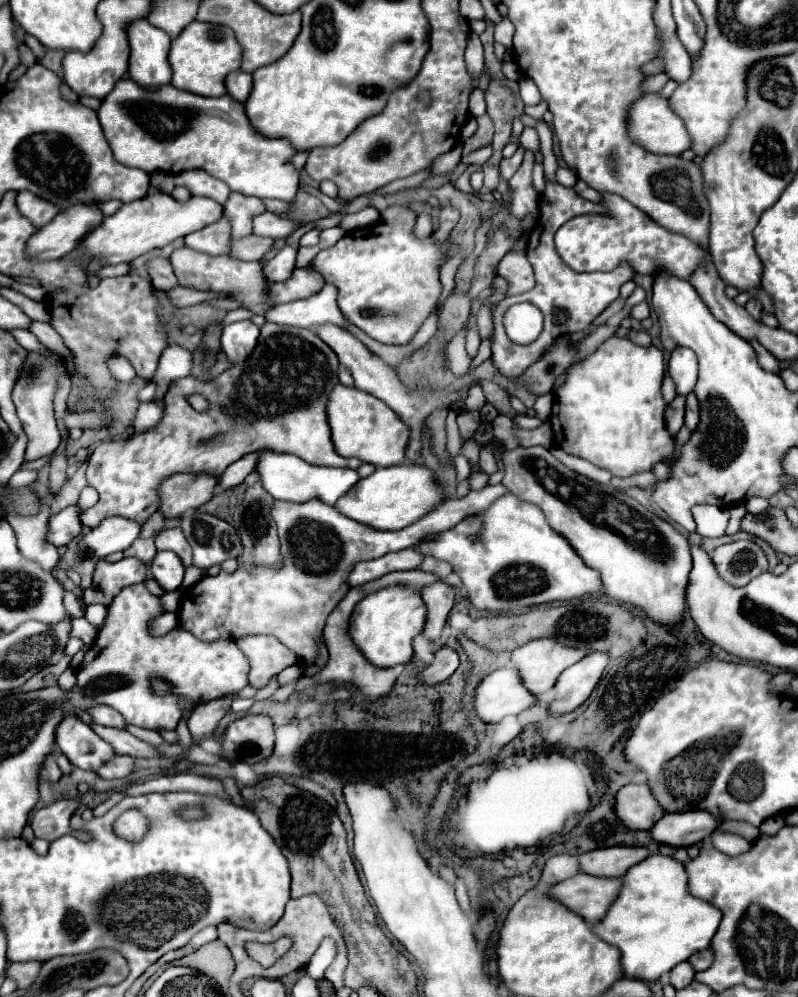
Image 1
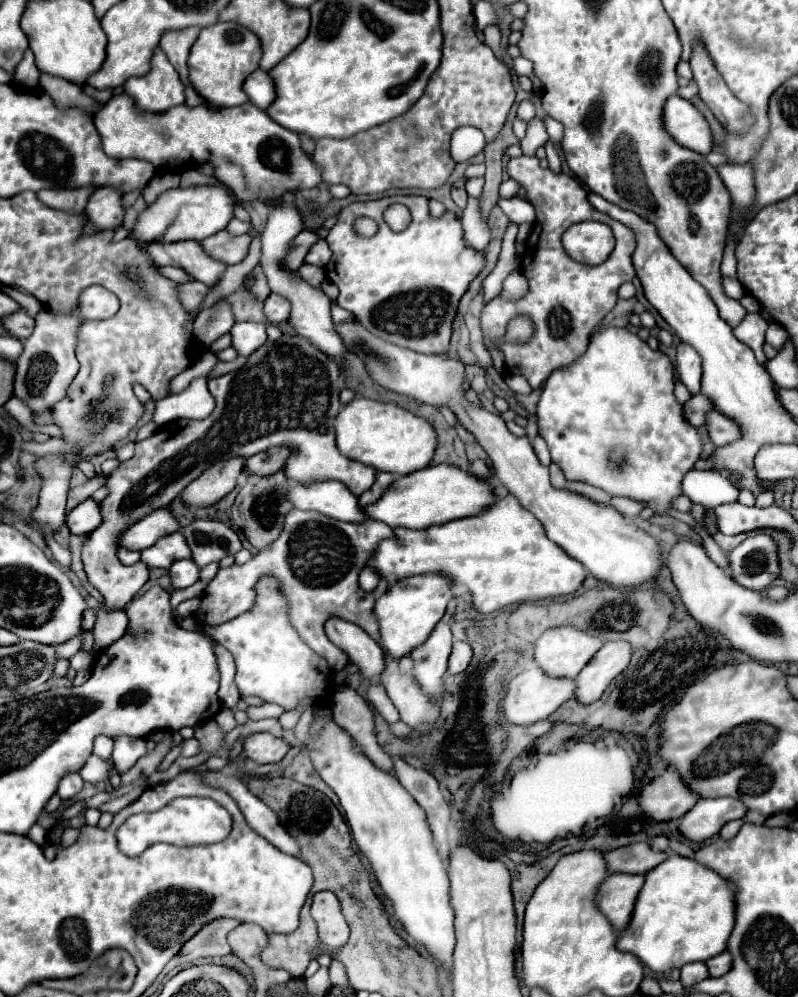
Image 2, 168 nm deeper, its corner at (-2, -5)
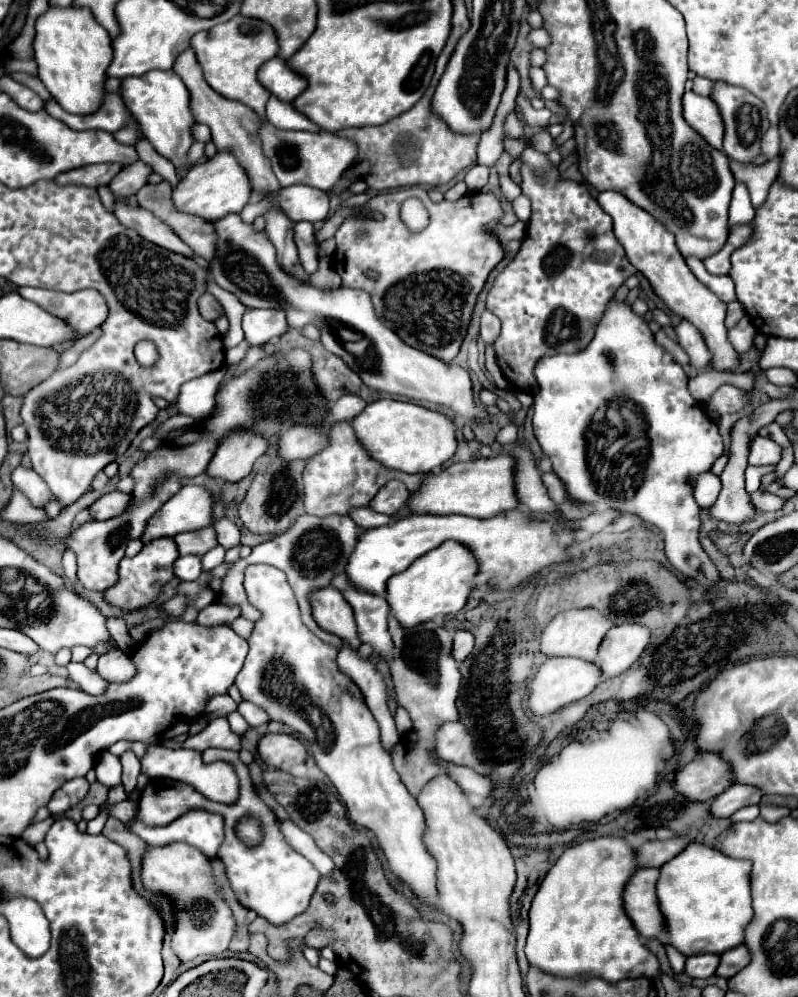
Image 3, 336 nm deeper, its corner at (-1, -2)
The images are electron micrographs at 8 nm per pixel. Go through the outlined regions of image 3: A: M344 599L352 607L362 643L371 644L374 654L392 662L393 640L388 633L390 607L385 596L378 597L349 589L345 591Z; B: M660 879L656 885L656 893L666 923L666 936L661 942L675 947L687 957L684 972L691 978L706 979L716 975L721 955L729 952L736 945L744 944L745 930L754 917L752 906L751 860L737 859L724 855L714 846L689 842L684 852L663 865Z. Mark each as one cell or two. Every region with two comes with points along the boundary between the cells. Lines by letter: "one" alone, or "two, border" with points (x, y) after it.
A: one
B: two, border (720, 955), (705, 952), (687, 957)

